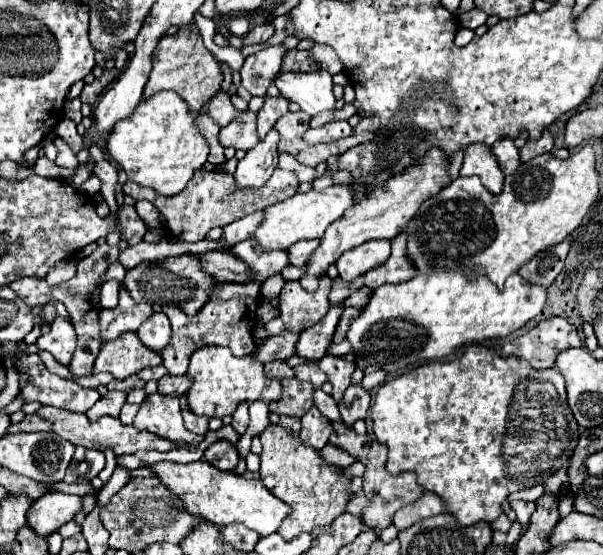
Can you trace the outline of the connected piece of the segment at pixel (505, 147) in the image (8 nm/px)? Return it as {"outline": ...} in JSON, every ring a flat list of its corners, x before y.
{"outline":[[499,139,499,141,495,141,495,145,491,145,491,151,495,153,497,163,499,163,499,167,501,167,501,171,505,175,511,175,521,165,519,149,515,147,513,139]]}

